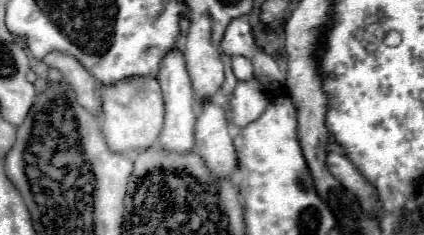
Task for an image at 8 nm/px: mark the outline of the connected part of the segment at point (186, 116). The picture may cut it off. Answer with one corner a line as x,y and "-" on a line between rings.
173,48
163,56
157,80
161,84
163,98
165,98
165,126
161,130
159,142
165,150
187,152
187,150
193,148
193,134
195,134
197,114
195,114
195,94
193,94
191,78
189,78
187,68
185,68
185,58
183,58
181,48

